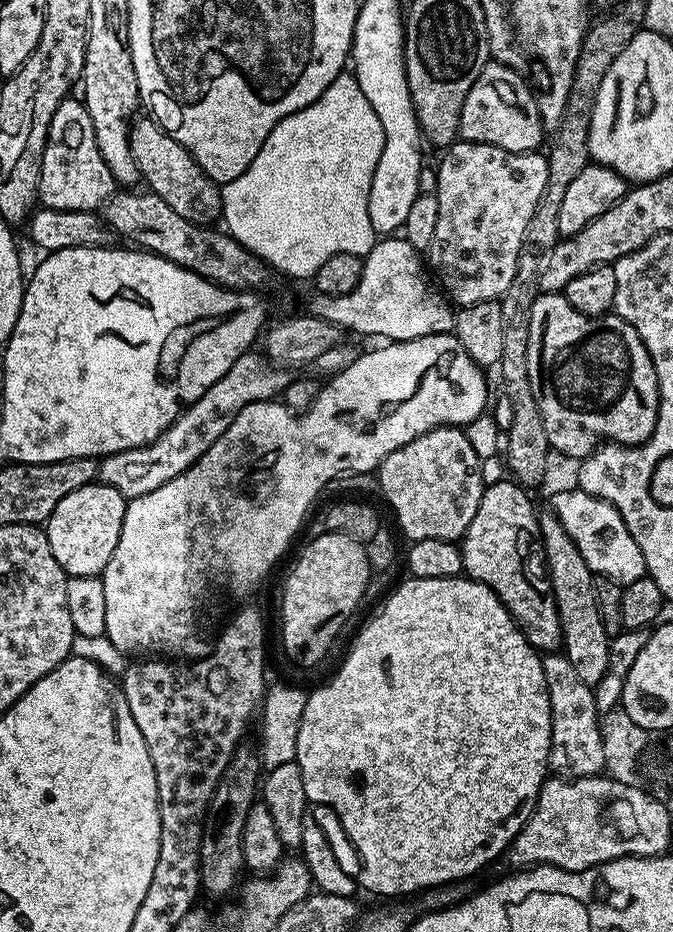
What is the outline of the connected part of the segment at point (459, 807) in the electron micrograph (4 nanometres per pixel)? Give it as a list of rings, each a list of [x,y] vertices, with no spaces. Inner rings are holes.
[[[458,575],[454,578],[408,578],[405,584],[398,585],[392,593],[390,592],[383,597],[385,600],[384,605],[380,608],[380,613],[357,634],[352,648],[350,644],[336,675],[327,684],[313,687],[314,690],[311,689],[308,692],[306,710],[302,710],[302,722],[298,726],[298,750],[296,751],[294,761],[302,770],[302,786],[306,786],[306,798],[308,801],[313,805],[321,804],[324,808],[333,808],[336,811],[336,816],[340,819],[340,824],[344,827],[344,832],[348,835],[349,842],[356,847],[356,852],[360,855],[359,887],[363,891],[365,888],[366,891],[373,892],[376,896],[404,896],[407,892],[420,894],[425,890],[431,890],[453,882],[467,881],[467,876],[472,876],[479,868],[486,867],[500,851],[501,855],[511,845],[513,838],[519,834],[522,826],[530,818],[530,814],[538,802],[538,794],[542,790],[544,781],[549,779],[550,776],[548,755],[550,754],[552,715],[550,714],[550,694],[546,686],[546,674],[542,674],[542,656],[537,649],[532,647],[532,643],[520,633],[520,628],[512,621],[512,616],[504,608],[504,603],[485,584],[479,584],[476,580],[469,580],[463,575]]]

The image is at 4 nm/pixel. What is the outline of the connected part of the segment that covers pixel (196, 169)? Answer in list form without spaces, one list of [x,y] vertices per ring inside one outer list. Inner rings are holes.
[[[133,119],[129,123],[128,145],[136,168],[140,171],[140,180],[148,183],[145,184],[147,191],[158,194],[158,198],[162,198],[170,210],[182,214],[182,218],[190,222],[208,226],[219,221],[222,216],[221,185],[211,180],[202,166],[198,166],[196,159],[181,144],[174,142],[174,138],[170,138],[170,134],[166,134],[155,120],[140,119]]]

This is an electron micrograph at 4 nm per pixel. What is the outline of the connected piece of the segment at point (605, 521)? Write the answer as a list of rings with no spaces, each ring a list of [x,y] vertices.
[[[569,486],[560,492],[550,504],[558,522],[574,538],[574,546],[578,546],[578,554],[586,558],[586,566],[596,576],[609,576],[615,584],[626,585],[642,578],[646,574],[642,550],[638,550],[638,542],[626,530],[626,522],[622,522],[622,514],[614,510],[610,502],[597,496],[586,494],[575,486]]]

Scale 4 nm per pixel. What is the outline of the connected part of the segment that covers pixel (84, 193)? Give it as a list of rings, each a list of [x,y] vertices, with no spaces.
[[[69,98],[62,101],[58,110],[54,110],[42,154],[39,203],[54,210],[96,212],[108,203],[116,187],[117,182],[110,174],[110,166],[106,166],[98,150],[98,138],[94,138],[94,122],[83,99]]]

